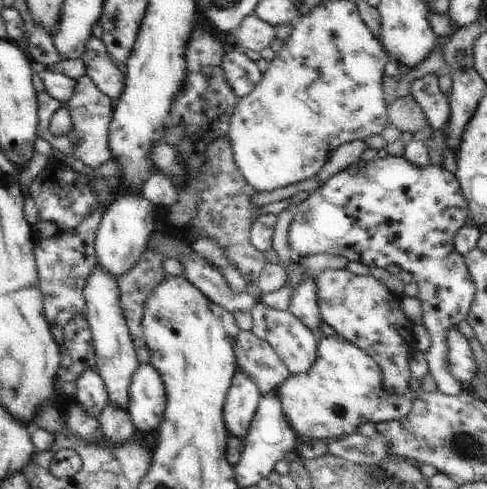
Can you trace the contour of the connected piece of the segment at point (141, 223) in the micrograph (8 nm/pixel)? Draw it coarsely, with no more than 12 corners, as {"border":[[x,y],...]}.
{"border":[[120,191],[96,231],[99,267],[117,281],[146,250],[157,206]]}

